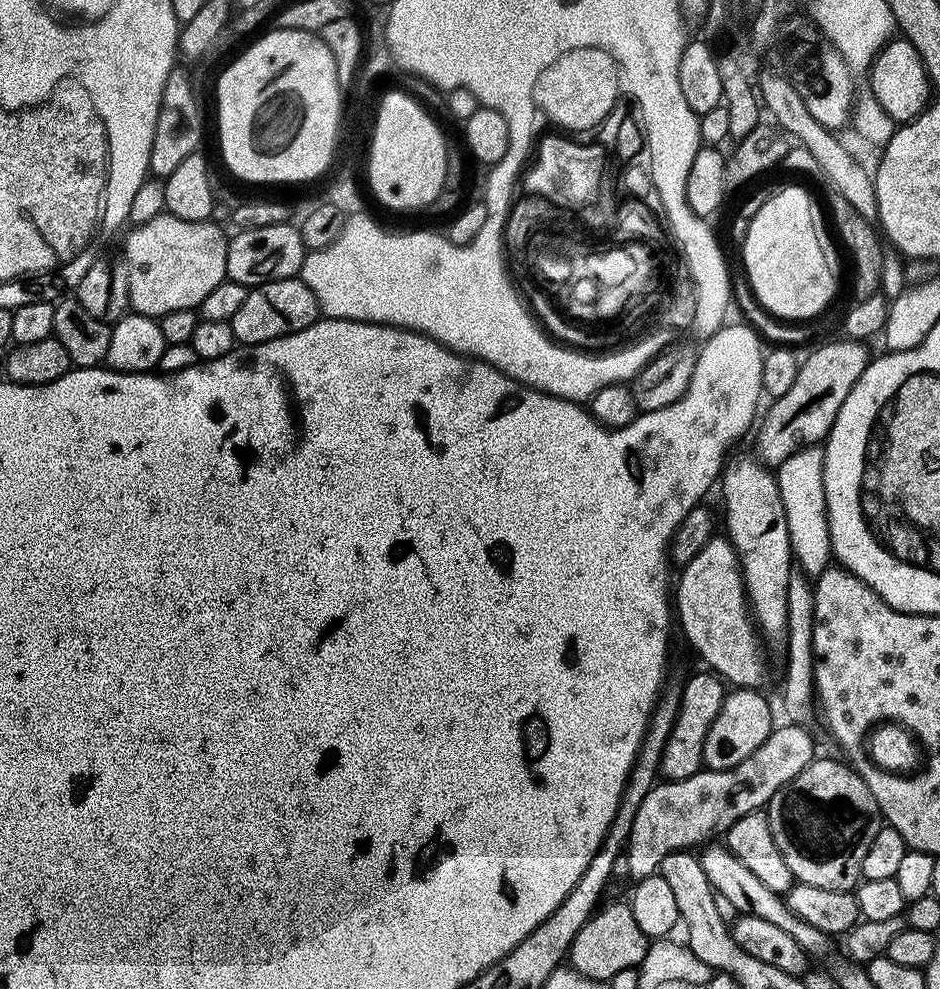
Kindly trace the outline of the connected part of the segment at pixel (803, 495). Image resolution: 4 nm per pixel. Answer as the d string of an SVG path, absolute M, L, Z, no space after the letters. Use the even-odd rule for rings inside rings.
M820 446L799 448L774 472L776 485L786 510L786 530L790 532L790 546L799 571L809 578L821 576L833 559L828 511L824 494L824 450Z

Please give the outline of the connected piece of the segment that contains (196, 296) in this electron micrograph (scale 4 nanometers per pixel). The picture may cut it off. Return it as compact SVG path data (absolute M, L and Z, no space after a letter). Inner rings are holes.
M161 214L131 231L124 240L122 255L128 264L128 303L137 316L159 318L170 310L199 309L202 298L227 277L229 237L212 220L186 222Z

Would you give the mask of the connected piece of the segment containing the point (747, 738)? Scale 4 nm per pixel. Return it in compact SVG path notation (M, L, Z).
M736 688L724 697L724 704L708 727L704 739L704 768L714 771L730 770L738 766L744 758L749 758L762 746L774 729L772 708L764 701L763 691L755 688Z

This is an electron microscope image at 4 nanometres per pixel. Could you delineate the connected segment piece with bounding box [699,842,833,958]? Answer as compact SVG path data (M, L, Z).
M716 842L709 843L704 848L707 849L699 853L700 865L704 869L713 891L723 901L725 899L735 909L735 913L765 919L766 922L781 927L786 934L790 934L802 946L805 955L816 958L826 957L832 948L833 939L831 935L818 930L818 928L796 915L779 893L770 890L760 878L755 877L723 843L714 843Z

